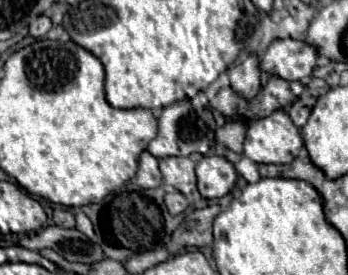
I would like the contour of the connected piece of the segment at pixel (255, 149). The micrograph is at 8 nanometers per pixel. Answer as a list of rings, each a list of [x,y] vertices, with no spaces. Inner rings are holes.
[[[274,111],[268,117],[260,117],[248,123],[248,133],[244,141],[244,155],[254,163],[290,163],[298,157],[302,149],[302,137],[298,127],[290,121],[288,113]]]

